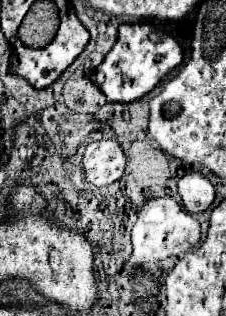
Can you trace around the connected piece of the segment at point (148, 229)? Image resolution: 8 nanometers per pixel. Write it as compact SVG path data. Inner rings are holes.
M169 196L153 198L143 206L143 210L139 212L137 224L133 226L133 232L131 232L133 252L125 260L123 270L127 272L129 278L133 278L135 270L139 270L139 268L145 268L145 266L155 264L159 260L173 258L173 256L189 252L189 248L195 248L199 244L199 238L201 238L201 226L183 206L179 206Z

